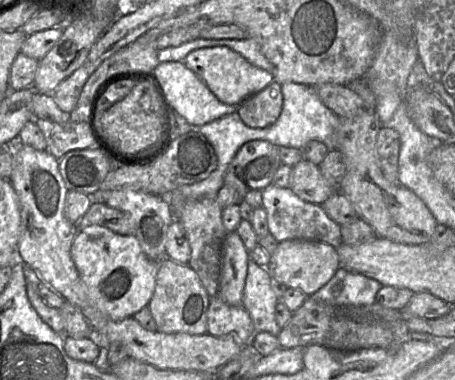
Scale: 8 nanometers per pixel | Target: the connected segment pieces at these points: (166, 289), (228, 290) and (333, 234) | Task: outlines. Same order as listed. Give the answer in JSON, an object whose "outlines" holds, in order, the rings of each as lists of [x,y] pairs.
{"outlines":[[[[168,257],[158,262],[155,289],[147,305],[156,322],[157,331],[196,335],[207,333],[209,302],[210,296],[197,273],[188,264],[182,264]]],[[[236,232],[227,233],[221,248],[218,296],[231,306],[241,306],[249,252]]],[[[273,184],[262,190],[262,208],[267,215],[269,233],[278,241],[315,240],[334,248],[342,244],[341,227],[331,220],[321,205],[305,202],[289,187],[279,188]]]]}

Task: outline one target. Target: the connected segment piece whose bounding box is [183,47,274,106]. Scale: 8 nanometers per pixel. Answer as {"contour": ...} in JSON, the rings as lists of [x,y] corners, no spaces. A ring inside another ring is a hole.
{"contour":[[[227,47],[197,49],[190,52],[183,61],[220,102],[228,105],[239,106],[245,99],[260,92],[274,81],[272,73],[251,64]]]}

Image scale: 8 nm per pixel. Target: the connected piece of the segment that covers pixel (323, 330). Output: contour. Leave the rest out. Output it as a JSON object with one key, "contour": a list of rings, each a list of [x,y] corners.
{"contour":[[[307,296],[276,337],[281,348],[320,345],[340,351],[366,348],[396,350],[410,339],[410,331],[404,310],[386,308],[375,302],[369,305],[335,305]]]}

